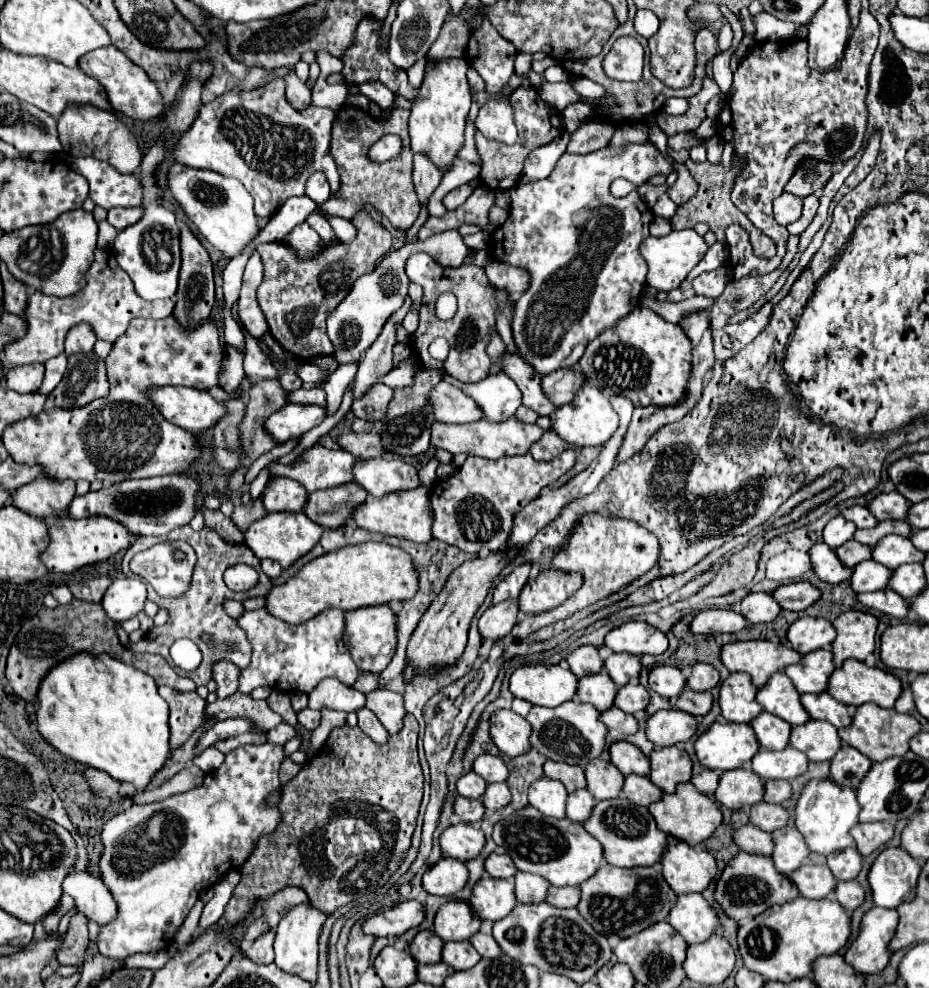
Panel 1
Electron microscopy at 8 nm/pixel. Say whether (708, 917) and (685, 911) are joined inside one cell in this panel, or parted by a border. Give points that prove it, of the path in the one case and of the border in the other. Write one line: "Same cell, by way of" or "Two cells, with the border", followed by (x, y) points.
Same cell, by way of (697, 905)

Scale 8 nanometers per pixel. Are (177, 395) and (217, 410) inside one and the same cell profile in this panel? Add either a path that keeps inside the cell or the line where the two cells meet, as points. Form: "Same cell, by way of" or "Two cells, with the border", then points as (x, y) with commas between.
Same cell, by way of (196, 401)

